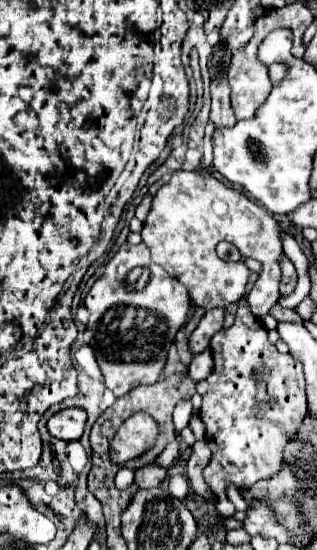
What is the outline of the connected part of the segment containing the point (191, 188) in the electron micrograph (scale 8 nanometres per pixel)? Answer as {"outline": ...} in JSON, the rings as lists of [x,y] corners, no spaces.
{"outline":[[[175,171],[155,193],[141,235],[151,251],[151,261],[181,281],[187,287],[193,305],[205,309],[233,303],[231,289],[223,285],[223,271],[227,271],[225,267],[229,265],[215,253],[219,241],[233,243],[245,259],[257,259],[261,263],[261,273],[247,294],[247,301],[255,317],[261,319],[279,299],[279,257],[283,253],[279,231],[281,227],[271,213],[243,193],[223,185],[213,175],[203,177],[197,171]]]}

